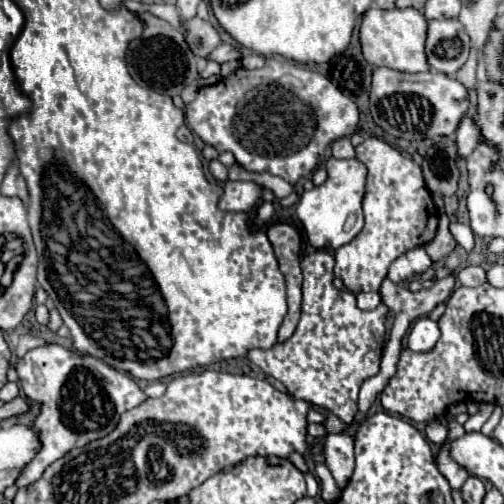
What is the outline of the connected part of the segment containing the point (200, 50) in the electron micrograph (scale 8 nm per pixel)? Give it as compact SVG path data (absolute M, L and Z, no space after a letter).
M194 18L188 22L188 28L190 28L190 32L186 34L186 40L196 56L204 58L208 52L212 52L220 44L220 36L212 28L212 24L208 24L200 18Z

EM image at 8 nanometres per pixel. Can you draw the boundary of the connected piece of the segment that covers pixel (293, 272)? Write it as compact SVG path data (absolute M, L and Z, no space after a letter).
M272 224L266 228L266 236L272 242L280 272L284 274L286 286L288 286L288 314L278 332L278 342L284 342L294 334L296 324L300 320L300 300L302 300L302 288L300 288L302 270L300 270L300 258L298 258L300 236L296 228L292 228L290 224Z

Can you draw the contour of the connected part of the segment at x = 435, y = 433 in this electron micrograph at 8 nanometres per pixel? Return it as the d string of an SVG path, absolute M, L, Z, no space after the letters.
M438 420L430 422L430 424L426 426L424 434L426 434L426 438L428 438L430 442L434 442L434 444L438 444L438 446L444 444L444 426L442 426Z

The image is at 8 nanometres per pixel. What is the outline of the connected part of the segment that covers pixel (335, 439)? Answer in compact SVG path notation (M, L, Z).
M356 422L344 434L326 436L324 444L326 466L332 472L340 490L346 488L354 470L354 432L356 432Z

